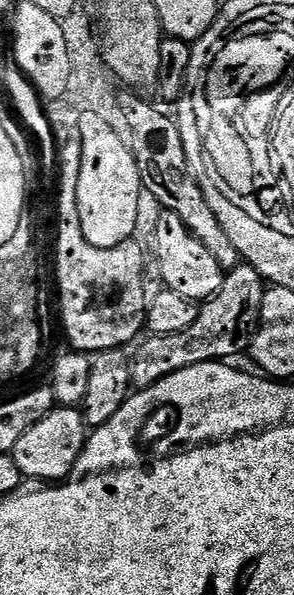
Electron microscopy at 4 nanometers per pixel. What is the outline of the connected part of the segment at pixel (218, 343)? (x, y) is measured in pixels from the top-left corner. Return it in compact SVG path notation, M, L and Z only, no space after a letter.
M239 262L235 268L229 269L223 275L220 290L199 307L196 322L192 322L192 326L188 326L188 330L167 336L147 335L147 340L135 350L134 356L132 352L132 359L129 361L131 385L138 390L150 388L156 382L160 382L188 366L196 366L209 360L226 362L231 359L229 356L238 356L241 352L242 355L249 353L250 344L258 332L258 324L262 321L262 303L267 287L267 281L263 280L260 273L250 264Z

